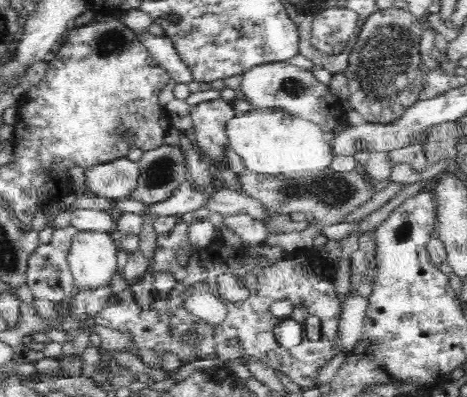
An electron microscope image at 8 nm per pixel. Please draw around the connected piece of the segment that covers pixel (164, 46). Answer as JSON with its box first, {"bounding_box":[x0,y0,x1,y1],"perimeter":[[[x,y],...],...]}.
{"bounding_box":[140,33,193,84],"perimeter":[[[152,33],[146,34],[146,37],[140,38],[147,47],[153,60],[164,68],[170,78],[179,84],[189,84],[193,82],[191,71],[185,66],[177,52],[175,43],[166,34],[156,36]]]}

